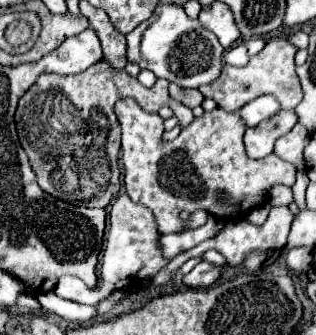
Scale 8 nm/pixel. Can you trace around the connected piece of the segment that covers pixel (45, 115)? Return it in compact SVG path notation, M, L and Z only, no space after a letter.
M104 58L82 74L42 74L20 98L16 110L20 144L30 158L40 188L74 206L106 208L120 192L118 156L122 142L112 108L120 98L146 102L146 112L158 112L160 106L171 105L174 116L185 128L194 120L194 114L190 108L168 96L168 84L168 80L158 78L152 88L144 88L134 76L112 68Z

